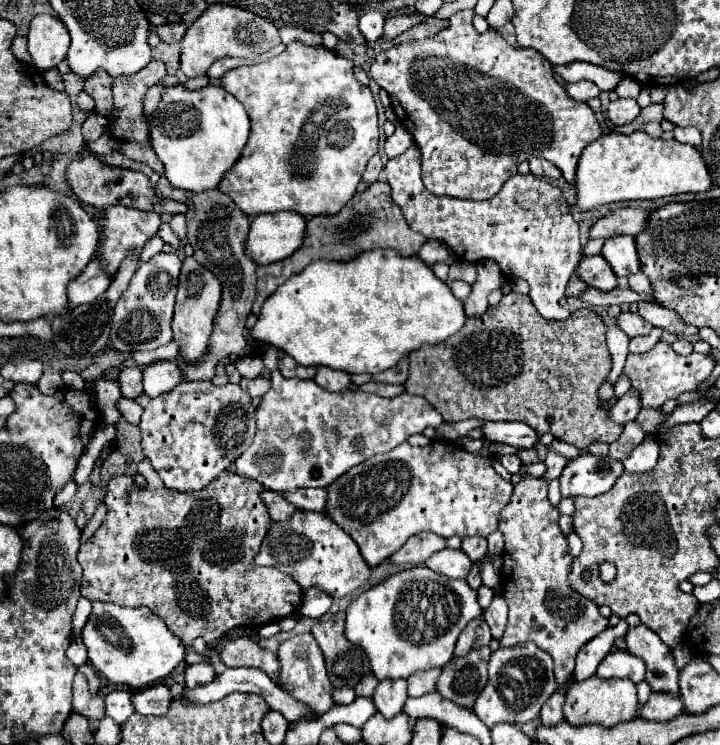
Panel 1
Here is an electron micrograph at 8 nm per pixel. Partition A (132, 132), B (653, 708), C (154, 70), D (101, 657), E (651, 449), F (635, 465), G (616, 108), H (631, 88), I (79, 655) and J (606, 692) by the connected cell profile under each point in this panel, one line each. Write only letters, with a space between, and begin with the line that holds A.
A C
B
D
E F
G
H
I
J

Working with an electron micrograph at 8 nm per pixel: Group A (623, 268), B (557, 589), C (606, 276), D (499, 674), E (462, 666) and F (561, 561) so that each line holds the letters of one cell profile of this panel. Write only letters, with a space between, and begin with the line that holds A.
A
B F
C
D
E

